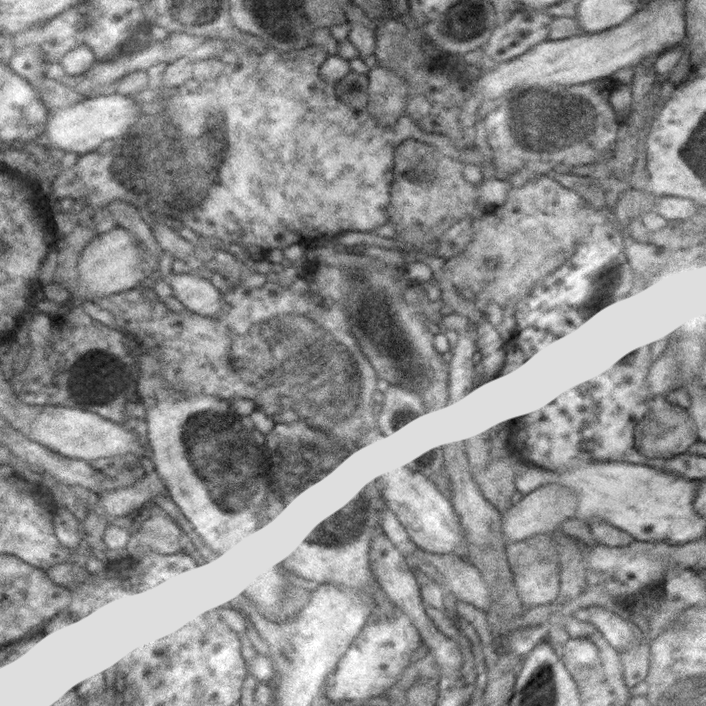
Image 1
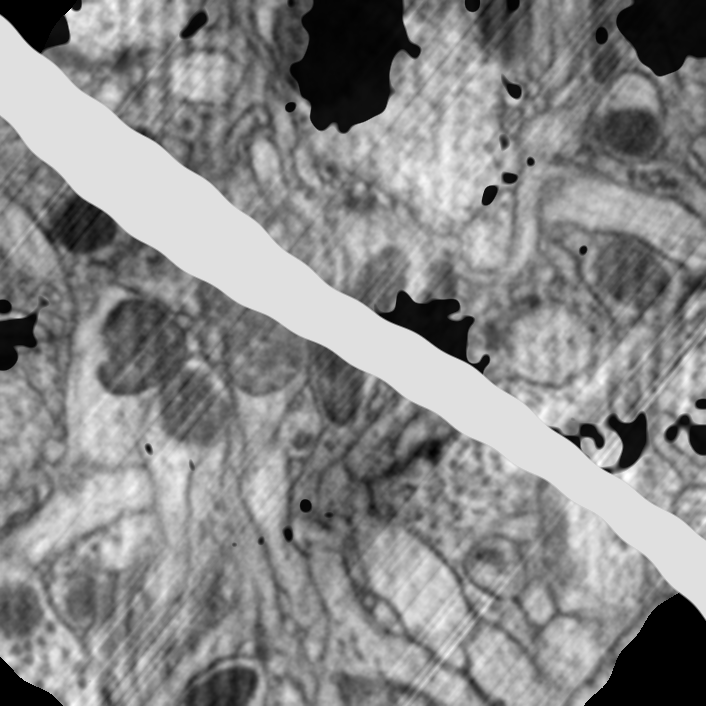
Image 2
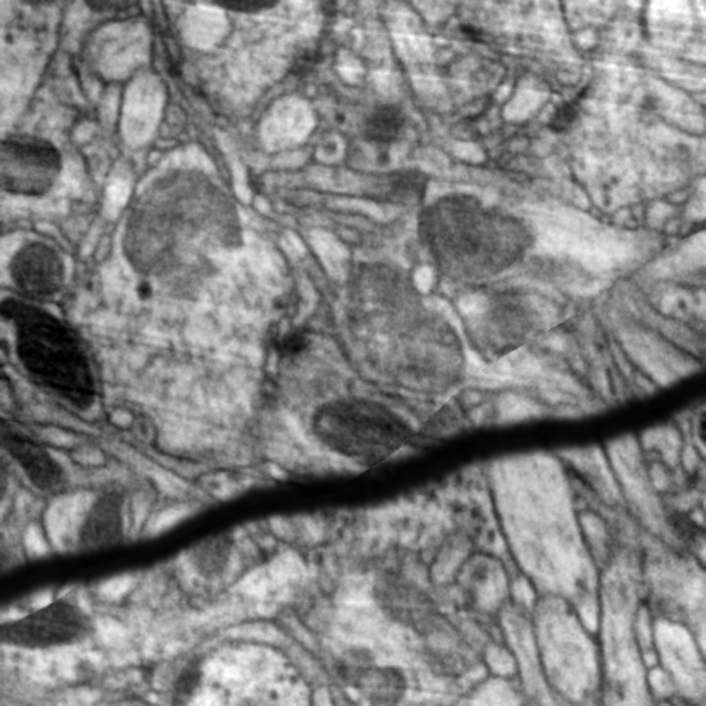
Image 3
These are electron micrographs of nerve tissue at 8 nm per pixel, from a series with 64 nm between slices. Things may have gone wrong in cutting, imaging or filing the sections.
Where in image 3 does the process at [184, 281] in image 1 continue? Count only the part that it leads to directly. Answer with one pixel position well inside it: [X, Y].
[334, 255]

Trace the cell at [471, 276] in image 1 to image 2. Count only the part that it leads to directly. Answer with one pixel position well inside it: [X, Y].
[543, 344]

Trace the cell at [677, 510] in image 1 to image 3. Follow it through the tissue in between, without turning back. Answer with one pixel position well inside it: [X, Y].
[530, 488]

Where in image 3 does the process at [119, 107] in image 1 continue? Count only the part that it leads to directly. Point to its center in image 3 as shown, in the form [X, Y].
[145, 94]

